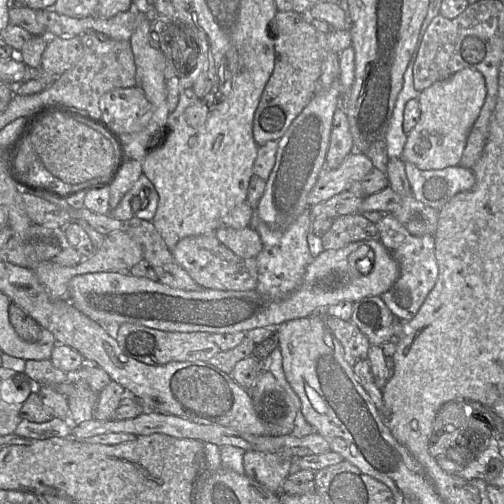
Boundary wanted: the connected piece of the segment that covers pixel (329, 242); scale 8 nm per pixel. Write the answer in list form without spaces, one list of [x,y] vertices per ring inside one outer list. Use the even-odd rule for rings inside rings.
[[[359,213],[341,215],[321,236],[324,250],[340,249],[351,242],[379,240],[376,224]]]

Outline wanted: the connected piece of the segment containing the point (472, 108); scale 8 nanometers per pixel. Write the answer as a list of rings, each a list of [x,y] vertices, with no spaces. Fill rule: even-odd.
[[[464,68],[421,91],[417,98],[421,109],[420,119],[407,134],[403,161],[413,163],[420,170],[459,165],[467,138],[480,114],[486,95],[485,77],[480,71],[470,68]]]

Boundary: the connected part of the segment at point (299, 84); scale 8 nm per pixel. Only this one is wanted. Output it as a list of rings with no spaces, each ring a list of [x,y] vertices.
[[[292,10],[277,11],[269,26],[271,39],[274,40],[275,65],[253,117],[253,137],[258,146],[271,140],[277,141],[285,134],[316,94],[323,59],[328,53],[339,54],[352,44],[350,30],[320,32],[307,15]]]

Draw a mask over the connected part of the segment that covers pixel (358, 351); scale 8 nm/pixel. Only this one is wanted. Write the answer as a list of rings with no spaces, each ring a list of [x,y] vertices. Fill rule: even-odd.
[[[331,315],[325,317],[325,323],[341,343],[344,358],[351,367],[357,362],[367,359],[371,344],[354,323]]]

